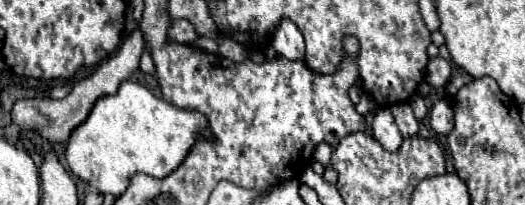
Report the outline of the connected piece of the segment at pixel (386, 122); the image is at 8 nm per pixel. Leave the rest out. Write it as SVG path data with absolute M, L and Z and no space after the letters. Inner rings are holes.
M389 108L377 110L375 120L373 120L373 136L387 152L397 152L399 150L399 146L403 142L403 136L401 136Z

